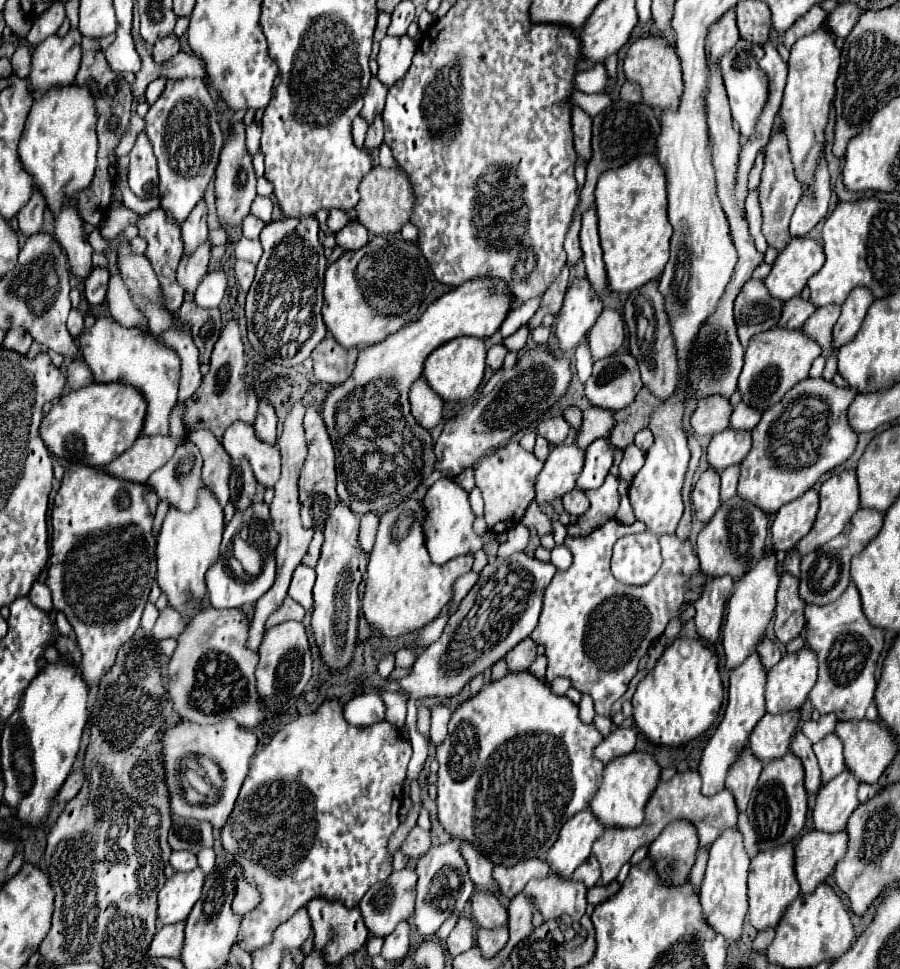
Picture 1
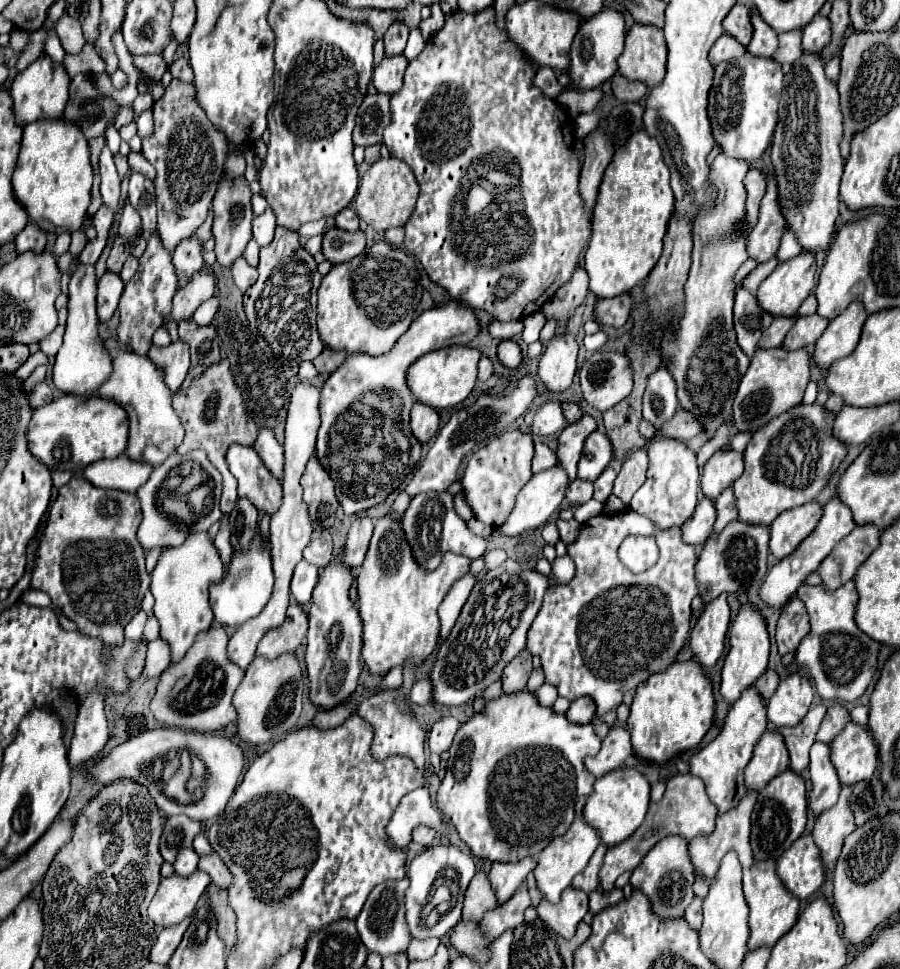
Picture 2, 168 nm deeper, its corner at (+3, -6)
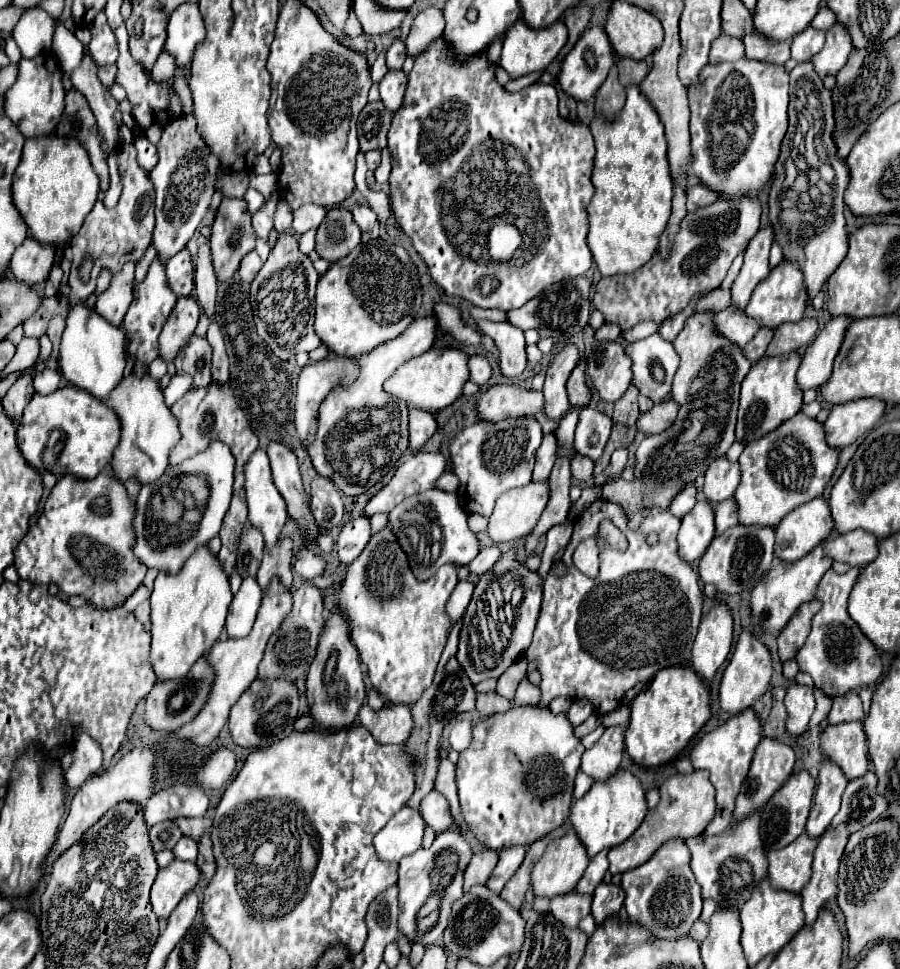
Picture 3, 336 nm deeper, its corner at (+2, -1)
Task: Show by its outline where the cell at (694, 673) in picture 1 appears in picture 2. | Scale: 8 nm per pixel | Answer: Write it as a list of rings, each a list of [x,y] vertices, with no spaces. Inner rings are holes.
[[[694,660],[674,662],[662,672],[652,674],[636,688],[628,716],[634,754],[650,762],[668,762],[672,756],[700,744],[714,718],[712,684],[702,666]]]

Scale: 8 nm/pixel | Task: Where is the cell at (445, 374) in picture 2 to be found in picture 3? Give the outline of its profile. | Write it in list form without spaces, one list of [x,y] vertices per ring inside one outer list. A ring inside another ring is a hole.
[[[441,347],[429,349],[419,357],[413,357],[397,367],[395,375],[385,381],[385,391],[393,397],[403,399],[409,407],[419,407],[431,413],[437,413],[449,407],[457,397],[463,393],[463,385],[469,381],[469,367],[467,367],[467,353],[455,347]]]

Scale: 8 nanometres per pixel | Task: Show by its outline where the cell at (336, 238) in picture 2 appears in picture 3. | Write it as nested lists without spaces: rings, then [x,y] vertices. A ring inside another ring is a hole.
[[[345,209],[327,211],[327,217],[317,229],[315,251],[329,263],[335,263],[345,255],[349,255],[359,243],[361,243],[361,231],[353,221],[351,213]]]

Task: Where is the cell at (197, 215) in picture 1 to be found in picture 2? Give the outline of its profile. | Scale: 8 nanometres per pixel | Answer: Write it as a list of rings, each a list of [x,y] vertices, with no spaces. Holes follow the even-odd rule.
[[[192,236],[190,240],[184,240],[184,244],[178,244],[178,248],[172,254],[172,262],[176,266],[176,274],[178,274],[178,286],[186,286],[190,282],[190,278],[202,268],[204,260],[202,260],[202,246],[198,244],[196,236]]]

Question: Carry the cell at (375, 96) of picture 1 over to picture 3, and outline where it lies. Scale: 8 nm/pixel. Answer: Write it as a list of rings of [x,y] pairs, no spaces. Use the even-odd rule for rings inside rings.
[[[369,101],[359,113],[357,137],[361,143],[361,151],[383,149],[387,147],[387,133],[391,127],[393,113],[383,107],[381,101]]]

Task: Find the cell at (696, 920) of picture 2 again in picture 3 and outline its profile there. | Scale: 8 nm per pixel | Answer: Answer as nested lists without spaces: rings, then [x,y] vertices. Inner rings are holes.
[[[699,917],[699,919],[693,923],[693,927],[691,927],[691,933],[689,933],[689,935],[691,935],[695,941],[699,941],[699,943],[701,943],[701,941],[707,937],[707,933],[709,933],[709,929],[707,929],[705,921]]]

